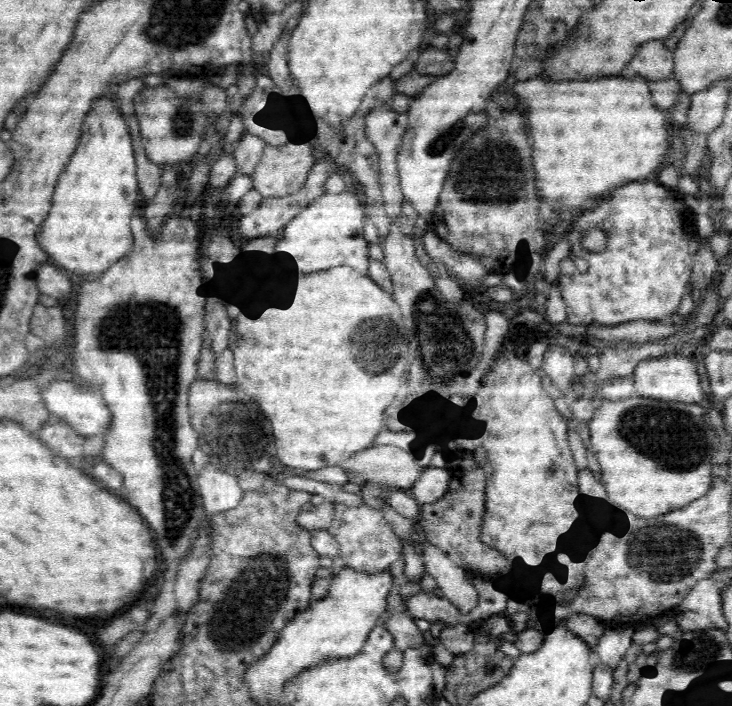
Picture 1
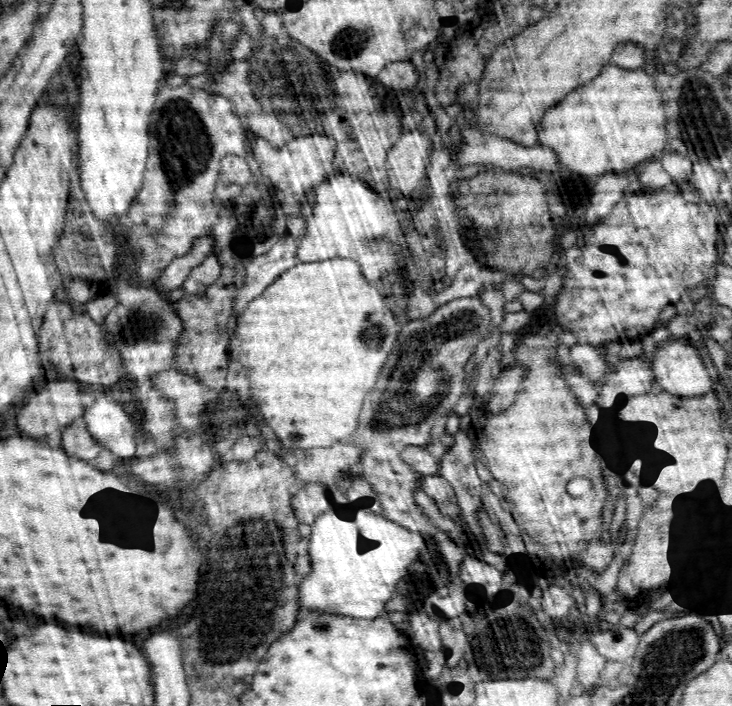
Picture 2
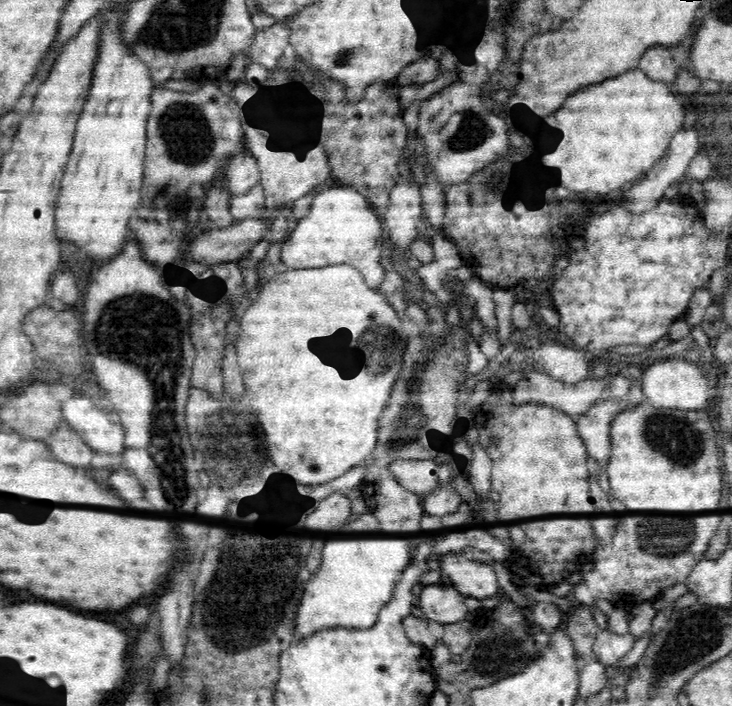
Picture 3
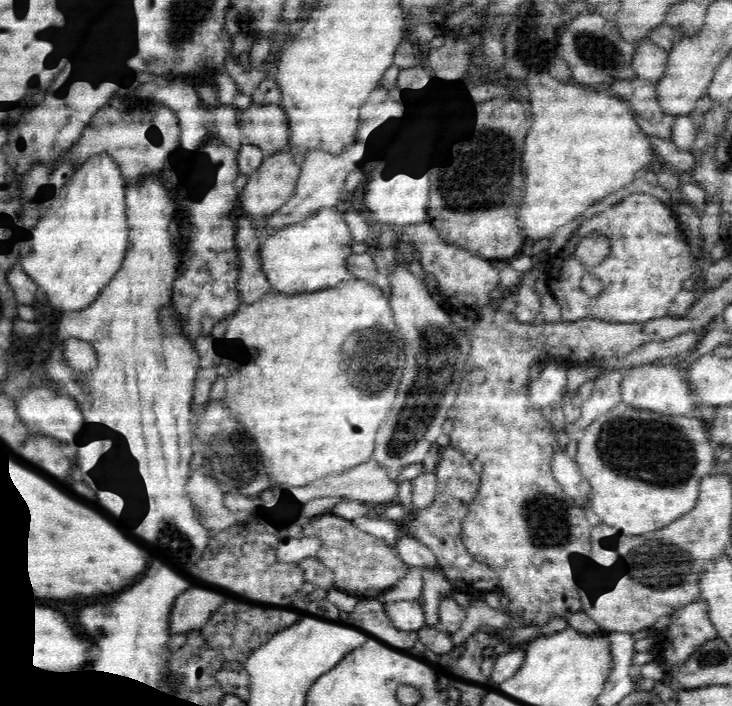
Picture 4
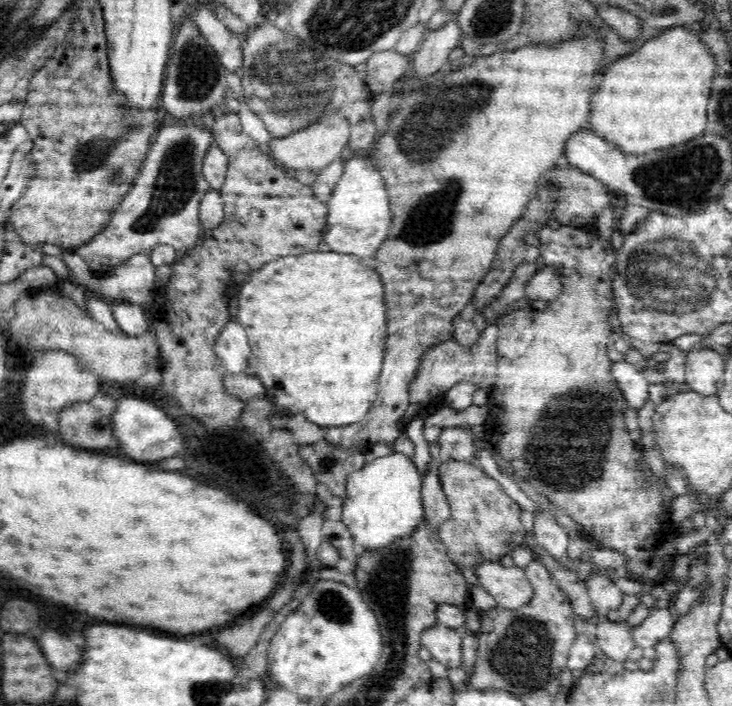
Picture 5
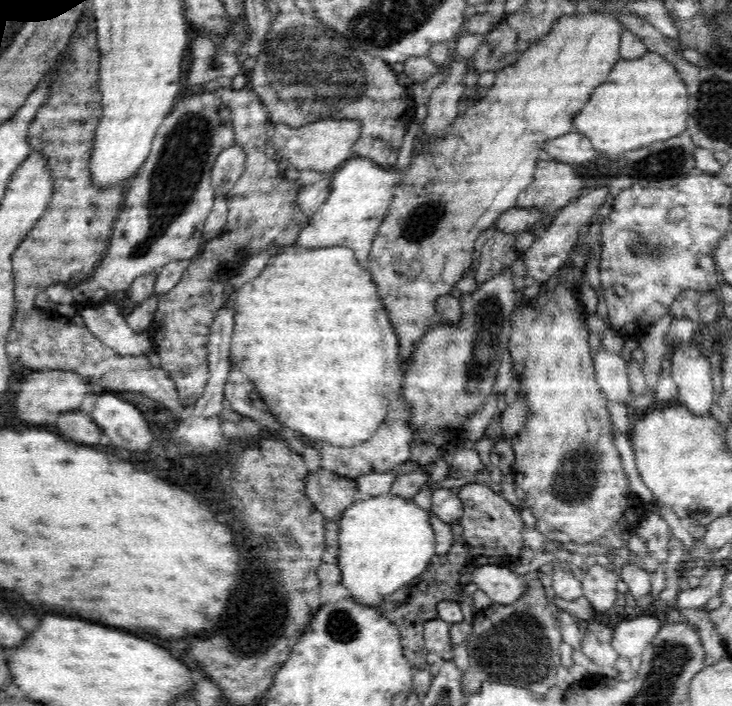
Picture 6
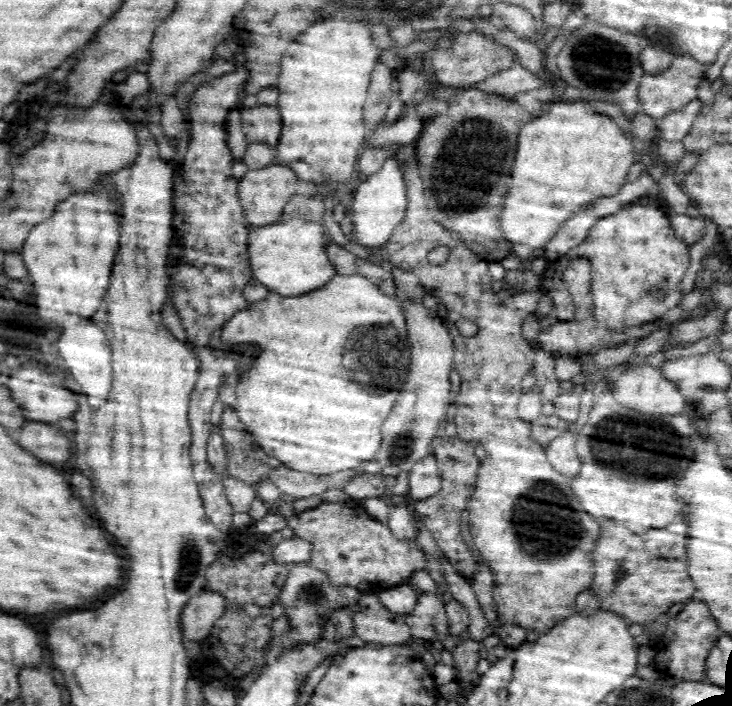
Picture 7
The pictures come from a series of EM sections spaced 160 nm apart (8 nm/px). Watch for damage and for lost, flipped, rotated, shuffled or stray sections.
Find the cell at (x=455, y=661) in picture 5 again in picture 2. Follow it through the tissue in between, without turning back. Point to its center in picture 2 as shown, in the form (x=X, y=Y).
(x=425, y=630)

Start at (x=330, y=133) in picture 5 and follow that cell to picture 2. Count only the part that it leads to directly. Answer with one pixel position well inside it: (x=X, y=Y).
(x=303, y=163)

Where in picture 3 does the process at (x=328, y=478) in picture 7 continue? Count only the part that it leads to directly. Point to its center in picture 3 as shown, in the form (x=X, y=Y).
(x=416, y=476)

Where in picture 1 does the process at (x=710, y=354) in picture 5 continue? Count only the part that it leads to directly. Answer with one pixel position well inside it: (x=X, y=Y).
(x=668, y=378)

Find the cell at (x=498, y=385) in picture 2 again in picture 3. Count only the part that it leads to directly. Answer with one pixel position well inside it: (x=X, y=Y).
(x=577, y=398)

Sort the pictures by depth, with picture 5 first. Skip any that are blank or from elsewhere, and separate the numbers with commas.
5, 6, 2, 3, 1, 4, 7

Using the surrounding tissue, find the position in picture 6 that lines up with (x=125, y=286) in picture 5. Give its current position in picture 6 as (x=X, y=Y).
(x=122, y=309)

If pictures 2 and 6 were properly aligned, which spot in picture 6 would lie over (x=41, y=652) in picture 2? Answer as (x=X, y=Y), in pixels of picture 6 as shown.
(x=29, y=640)

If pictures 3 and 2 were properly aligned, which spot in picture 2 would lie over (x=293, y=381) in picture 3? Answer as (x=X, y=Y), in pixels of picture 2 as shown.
(x=288, y=364)

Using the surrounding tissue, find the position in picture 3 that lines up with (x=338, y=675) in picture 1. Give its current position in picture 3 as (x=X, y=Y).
(x=338, y=666)

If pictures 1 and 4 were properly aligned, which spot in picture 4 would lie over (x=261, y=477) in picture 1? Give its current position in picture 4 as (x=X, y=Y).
(x=253, y=492)

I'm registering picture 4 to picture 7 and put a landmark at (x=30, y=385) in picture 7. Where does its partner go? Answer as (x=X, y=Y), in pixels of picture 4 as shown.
(x=22, y=399)

